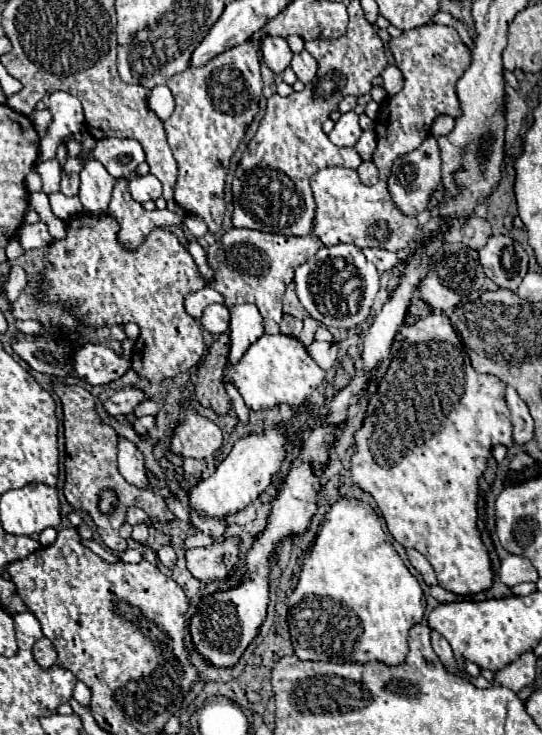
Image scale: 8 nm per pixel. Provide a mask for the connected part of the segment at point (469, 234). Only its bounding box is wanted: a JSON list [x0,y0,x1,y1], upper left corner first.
[461,217,491,249]

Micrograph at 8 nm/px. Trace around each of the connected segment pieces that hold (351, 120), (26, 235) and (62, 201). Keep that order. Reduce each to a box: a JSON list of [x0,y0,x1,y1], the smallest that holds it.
[[329,111,361,147],[19,221,53,251],[49,193,83,221]]

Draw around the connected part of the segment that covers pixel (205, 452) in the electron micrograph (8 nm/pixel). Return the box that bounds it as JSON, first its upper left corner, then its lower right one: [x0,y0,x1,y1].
[171,407,221,459]

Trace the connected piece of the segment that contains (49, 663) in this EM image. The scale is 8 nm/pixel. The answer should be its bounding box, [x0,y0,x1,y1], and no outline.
[33,639,57,669]

